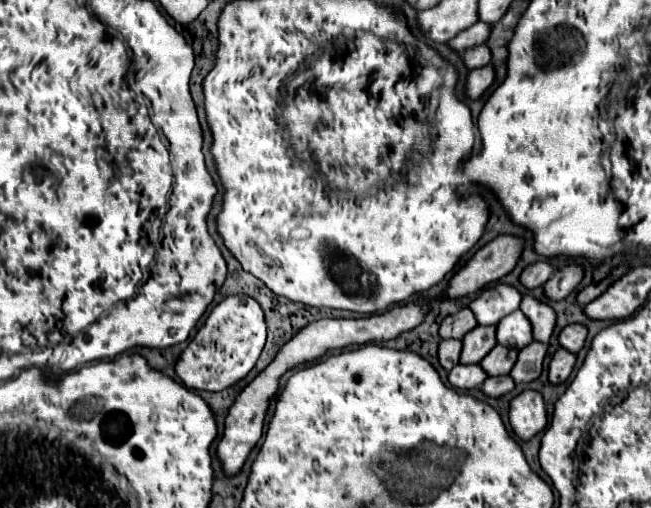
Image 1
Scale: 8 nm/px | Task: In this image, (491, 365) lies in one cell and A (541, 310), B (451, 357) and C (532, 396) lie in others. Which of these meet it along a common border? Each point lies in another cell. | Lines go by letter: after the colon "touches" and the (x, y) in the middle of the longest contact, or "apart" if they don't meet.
A: apart
B: apart
C: apart

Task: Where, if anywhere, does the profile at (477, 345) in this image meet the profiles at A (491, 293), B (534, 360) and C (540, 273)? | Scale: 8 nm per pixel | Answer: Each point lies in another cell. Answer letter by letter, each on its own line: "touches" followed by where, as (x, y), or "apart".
A: touches (486, 324)
B: apart
C: apart

